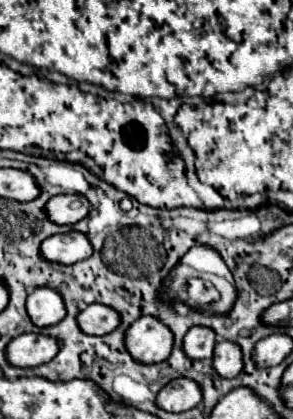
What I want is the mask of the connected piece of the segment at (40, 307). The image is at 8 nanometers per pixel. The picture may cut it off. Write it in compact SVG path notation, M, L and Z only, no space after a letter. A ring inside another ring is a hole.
M37 288L27 296L27 314L39 328L53 326L65 318L65 302L51 288Z

